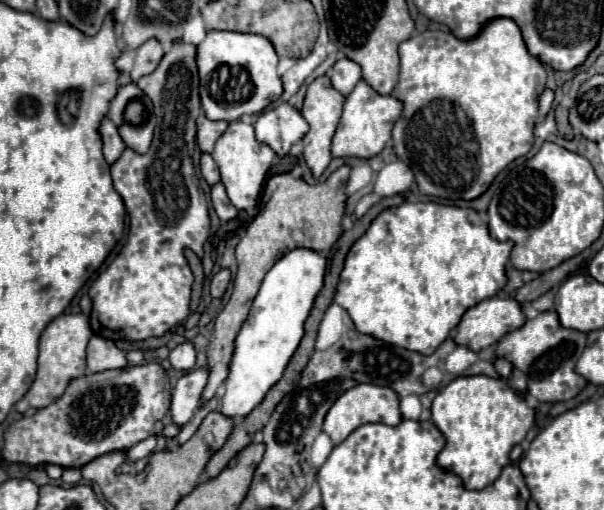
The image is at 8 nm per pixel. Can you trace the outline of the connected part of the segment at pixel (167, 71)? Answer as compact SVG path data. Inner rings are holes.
M172 44L164 54L158 68L140 78L138 86L150 96L156 114L156 130L152 146L146 154L138 154L126 148L120 158L110 166L114 188L122 196L128 216L128 240L120 254L112 260L112 264L94 280L88 294L92 298L92 314L90 326L92 332L104 336L108 340L146 340L160 338L170 326L176 326L190 314L190 290L194 282L194 274L184 258L184 248L192 248L202 258L202 244L210 234L210 218L208 218L208 202L200 188L200 180L194 172L192 164L192 148L196 148L196 116L200 114L200 98L198 98L198 76L196 76L196 48L188 44Z

